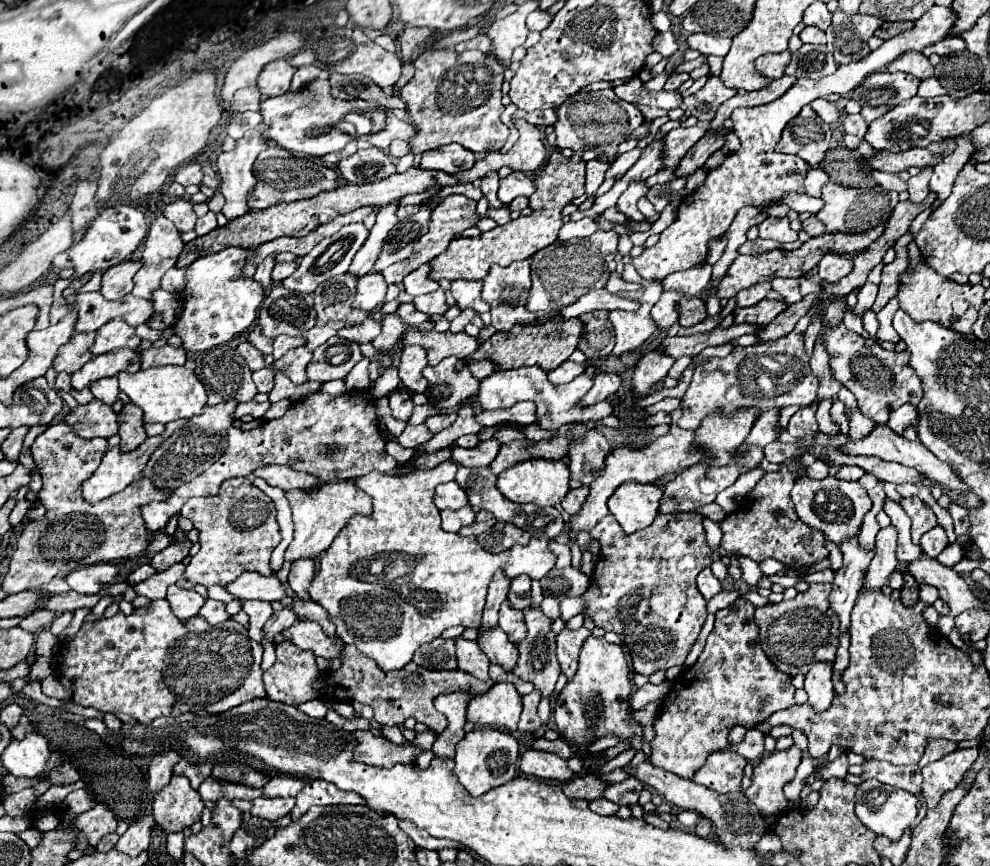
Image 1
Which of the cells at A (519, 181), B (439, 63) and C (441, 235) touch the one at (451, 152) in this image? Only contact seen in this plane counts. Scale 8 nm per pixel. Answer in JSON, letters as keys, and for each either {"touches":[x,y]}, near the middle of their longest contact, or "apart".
{"A":"apart","B":{"touches":[442,146]},"C":"apart"}

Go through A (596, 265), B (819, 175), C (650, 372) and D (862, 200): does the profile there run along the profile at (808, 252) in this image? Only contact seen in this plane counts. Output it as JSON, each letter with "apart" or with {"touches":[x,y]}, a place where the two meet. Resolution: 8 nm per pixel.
{"A":"apart","B":"apart","C":"apart","D":{"touches":[855,232]}}

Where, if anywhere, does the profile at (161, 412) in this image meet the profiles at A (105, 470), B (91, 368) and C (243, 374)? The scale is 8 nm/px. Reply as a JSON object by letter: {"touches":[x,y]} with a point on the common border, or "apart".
{"A":{"touches":[176,419]},"B":{"touches":[128,372]},"C":{"touches":[201,384]}}

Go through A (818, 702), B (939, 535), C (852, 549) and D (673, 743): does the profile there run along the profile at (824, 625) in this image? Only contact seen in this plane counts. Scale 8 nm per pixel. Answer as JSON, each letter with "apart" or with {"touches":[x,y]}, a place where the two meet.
{"A":{"touches":[816,662]},"B":"apart","C":{"touches":[833,609]},"D":{"touches":[763,649]}}

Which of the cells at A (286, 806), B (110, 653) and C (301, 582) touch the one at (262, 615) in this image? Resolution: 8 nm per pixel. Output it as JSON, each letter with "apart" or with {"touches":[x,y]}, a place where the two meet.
{"A":"apart","B":{"touches":[253,638]},"C":"apart"}

